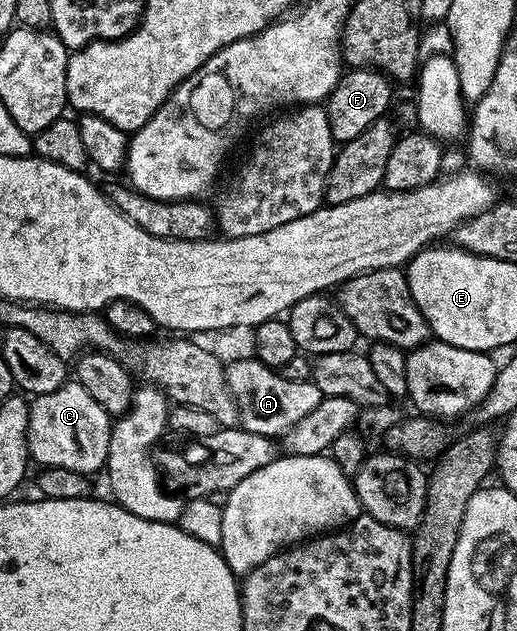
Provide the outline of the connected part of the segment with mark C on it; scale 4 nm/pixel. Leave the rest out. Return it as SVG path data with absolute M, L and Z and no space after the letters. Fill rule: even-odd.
M71 379L48 394L36 396L30 402L27 452L39 467L65 467L86 475L95 475L107 464L112 417L81 387Z

